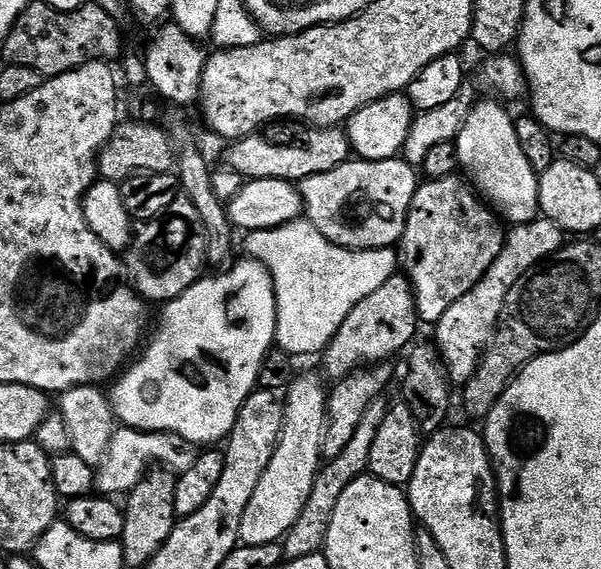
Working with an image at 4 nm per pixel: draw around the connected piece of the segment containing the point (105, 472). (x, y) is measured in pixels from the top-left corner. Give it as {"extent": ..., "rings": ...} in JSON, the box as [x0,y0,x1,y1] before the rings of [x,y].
{"extent":[95,427,199,497],"rings":[[[120,427],[113,432],[111,445],[97,466],[95,488],[101,494],[109,497],[119,496],[118,493],[126,495],[141,482],[148,473],[150,465],[164,466],[173,474],[179,475],[190,469],[198,456],[199,452],[195,448],[188,445],[182,446],[182,441],[176,434],[146,432]]]}

